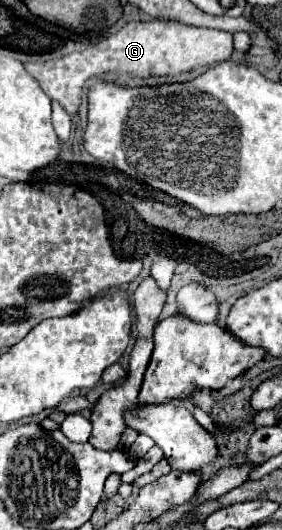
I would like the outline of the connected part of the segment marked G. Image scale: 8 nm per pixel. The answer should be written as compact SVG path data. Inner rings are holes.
M149 20L149 22L129 22L125 24L117 34L111 34L109 38L101 40L99 44L83 50L83 52L73 52L65 58L59 60L51 60L51 62L43 62L43 64L27 64L27 70L35 76L35 80L41 84L41 88L45 90L45 94L49 98L55 98L63 104L63 108L73 114L77 112L79 106L79 96L81 96L81 88L85 84L87 78L91 76L101 76L101 74L115 74L115 81L121 86L133 88L143 86L160 86L166 84L167 75L179 74L179 72L187 72L193 68L203 68L203 66L211 66L211 64L219 64L229 60L233 54L233 36L229 32L223 30L215 30L215 28L197 28L197 26L187 26L187 24L179 24L175 20ZM124 72L131 72L130 77L124 77Z

